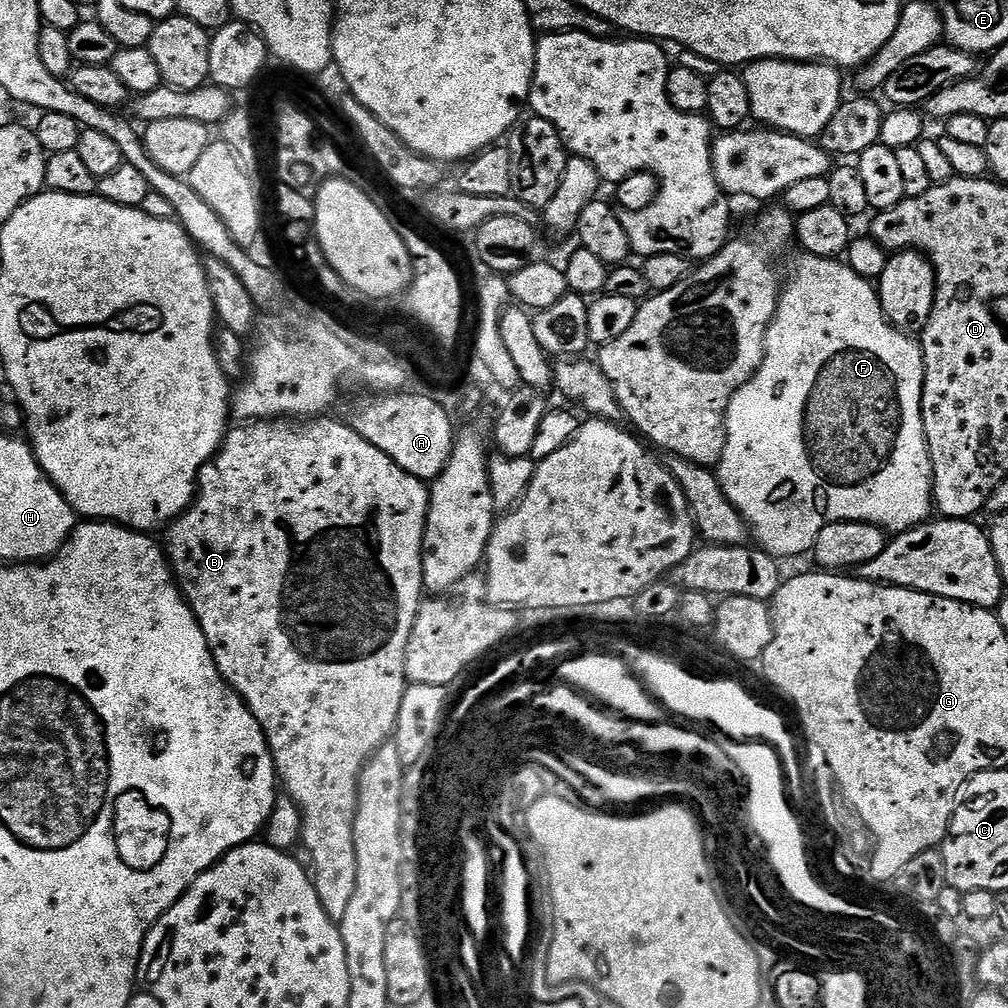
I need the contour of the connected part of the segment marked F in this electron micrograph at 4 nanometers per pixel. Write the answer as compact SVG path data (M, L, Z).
M801 255L801 260L797 262L796 269L792 272L792 277L787 277L786 287L780 293L780 303L776 306L776 316L772 320L772 324L768 327L768 337L764 343L764 361L762 366L756 372L754 378L750 378L750 382L746 382L746 386L742 386L734 394L734 398L728 407L728 419L726 420L726 446L724 453L718 465L718 475L720 477L720 485L726 494L726 498L730 498L730 502L743 516L747 522L751 535L754 537L755 543L763 548L765 552L770 553L777 558L783 556L800 556L803 552L811 553L816 546L816 536L828 524L834 522L842 522L843 520L860 520L863 524L877 524L880 528L887 530L892 534L909 532L911 528L917 528L919 524L925 523L933 515L934 499L932 496L932 459L928 453L928 443L926 442L926 434L924 433L924 423L922 422L922 390L924 389L924 349L921 341L916 340L915 335L909 334L903 328L897 328L895 324L891 324L888 315L882 310L880 305L880 294L877 285L873 281L862 278L849 268L847 263L841 262L839 259L833 258L823 260L821 256Z

